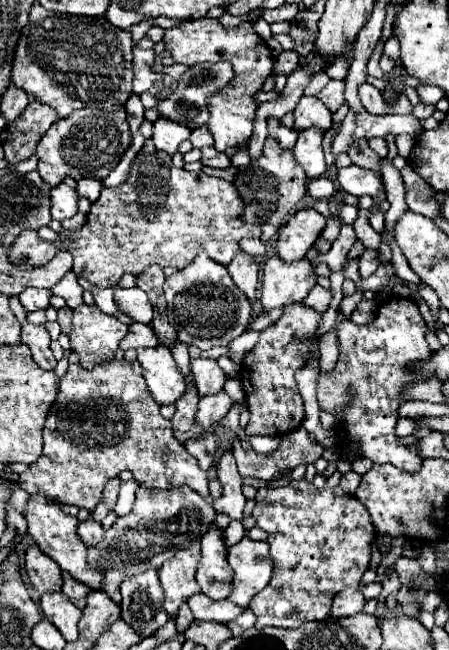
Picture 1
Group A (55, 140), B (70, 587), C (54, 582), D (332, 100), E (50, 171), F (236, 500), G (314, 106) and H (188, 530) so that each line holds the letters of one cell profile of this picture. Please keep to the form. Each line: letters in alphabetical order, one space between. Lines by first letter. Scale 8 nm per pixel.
A E
B
C
D
F
G
H

